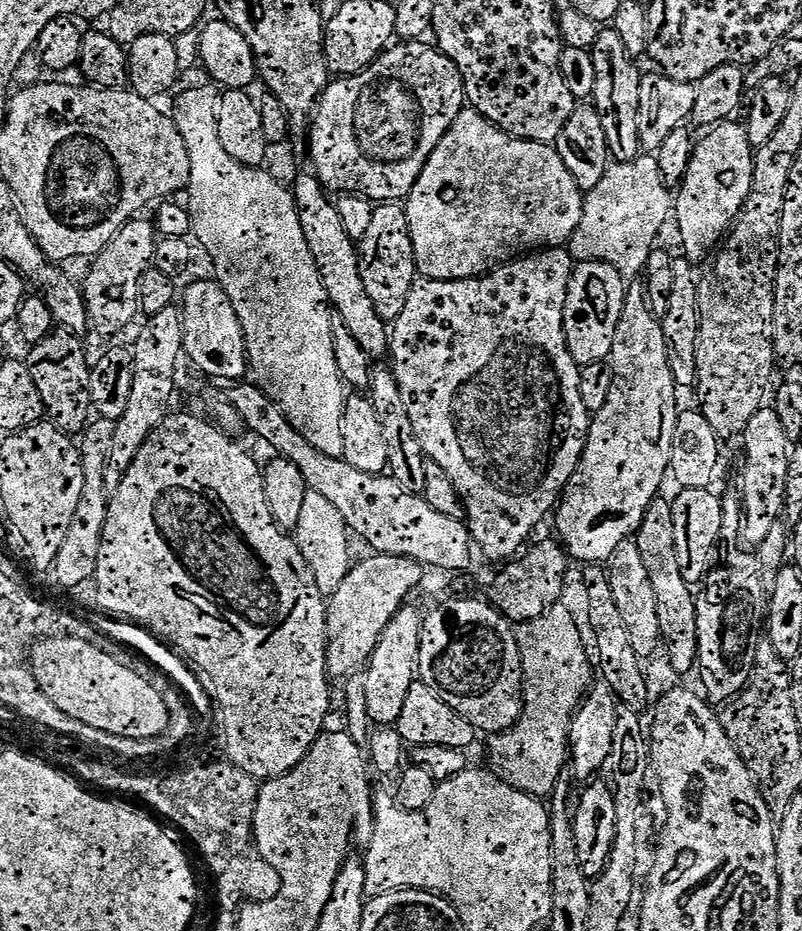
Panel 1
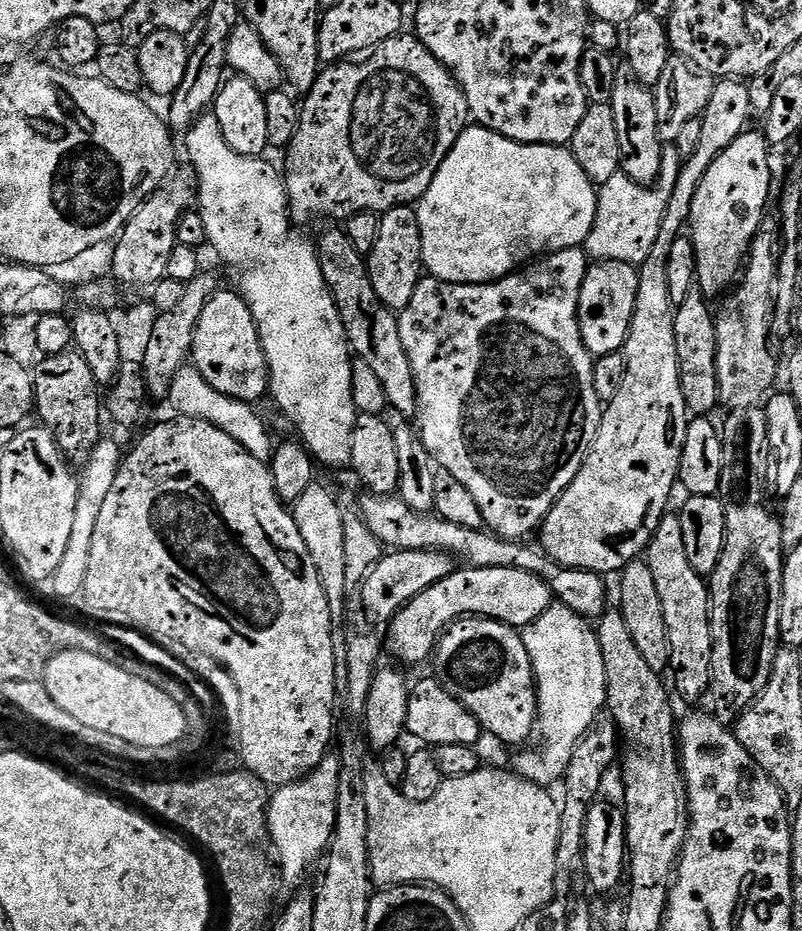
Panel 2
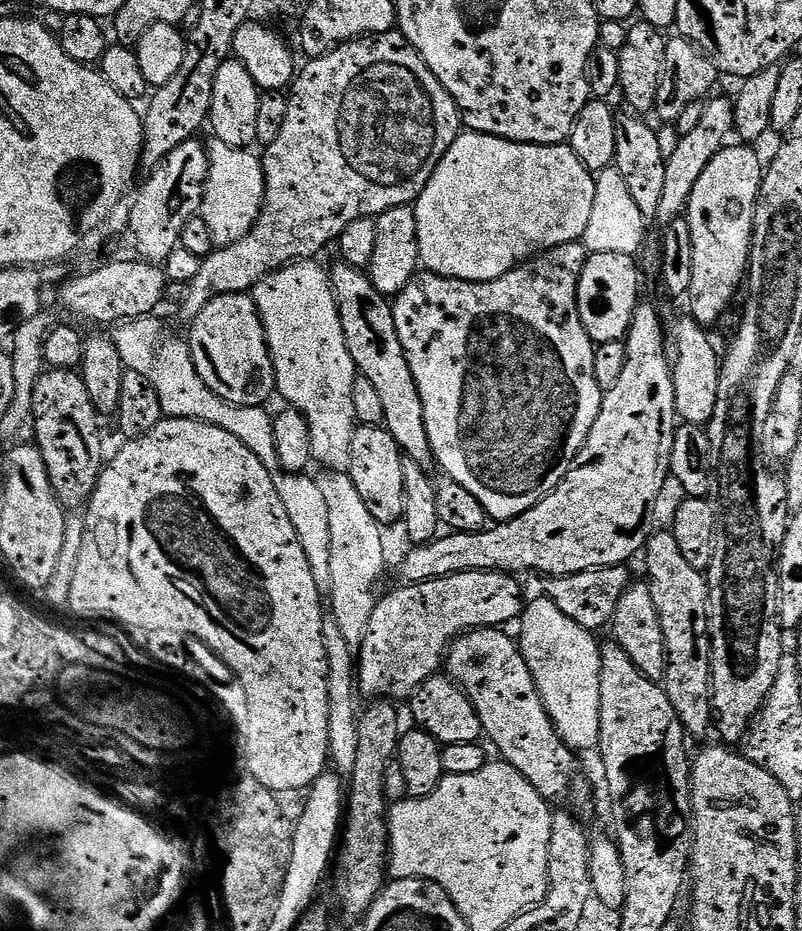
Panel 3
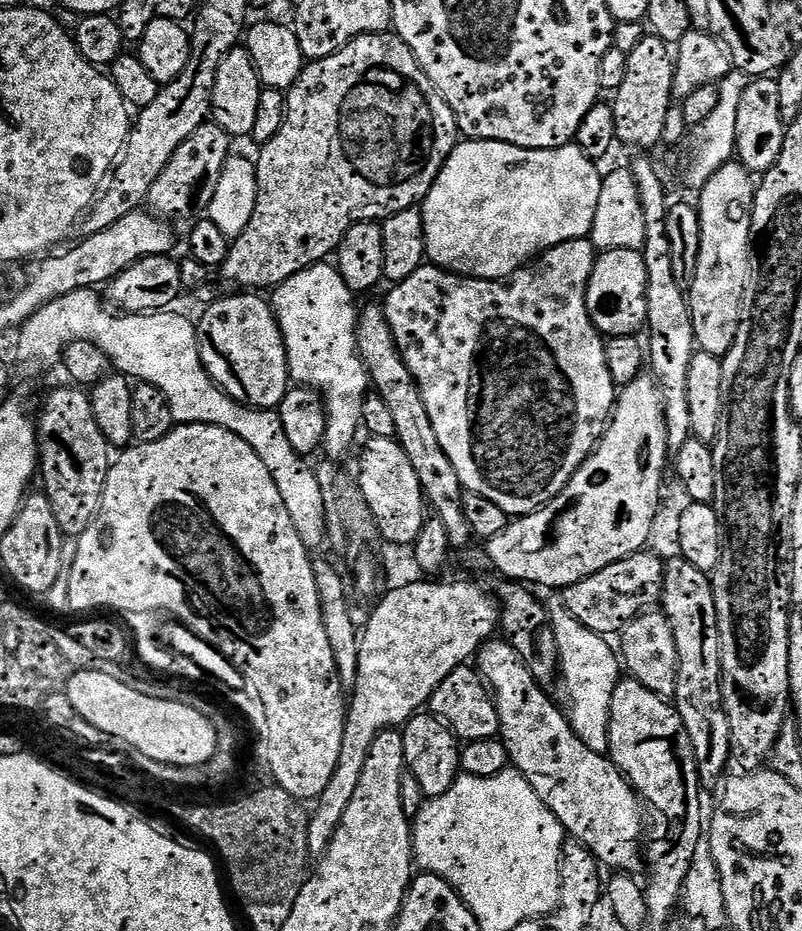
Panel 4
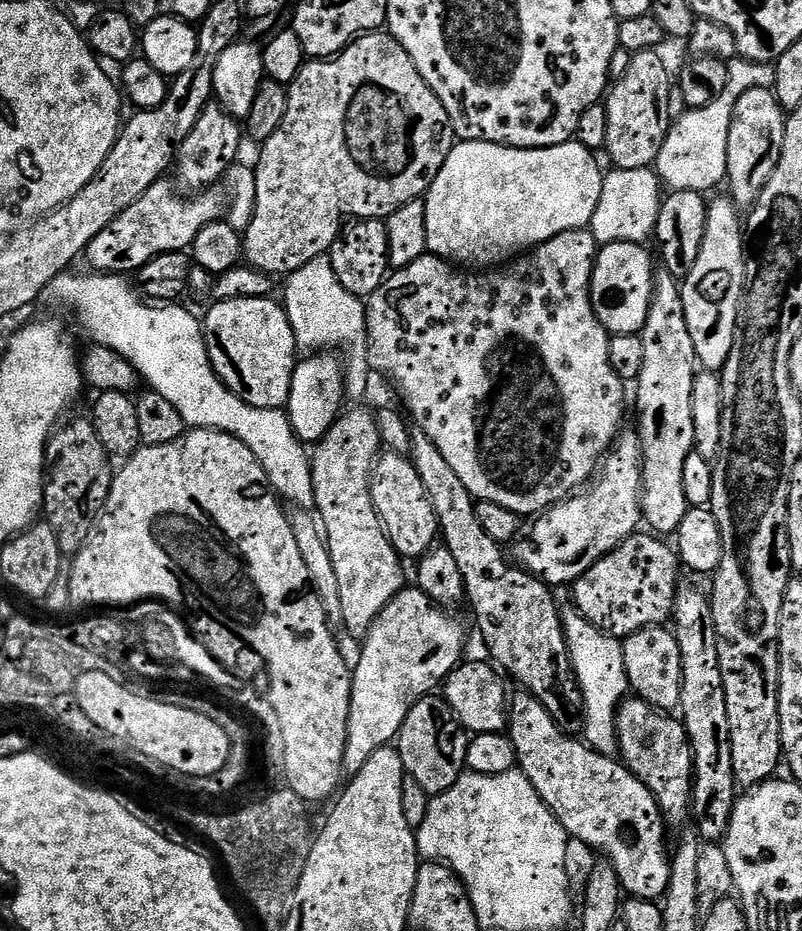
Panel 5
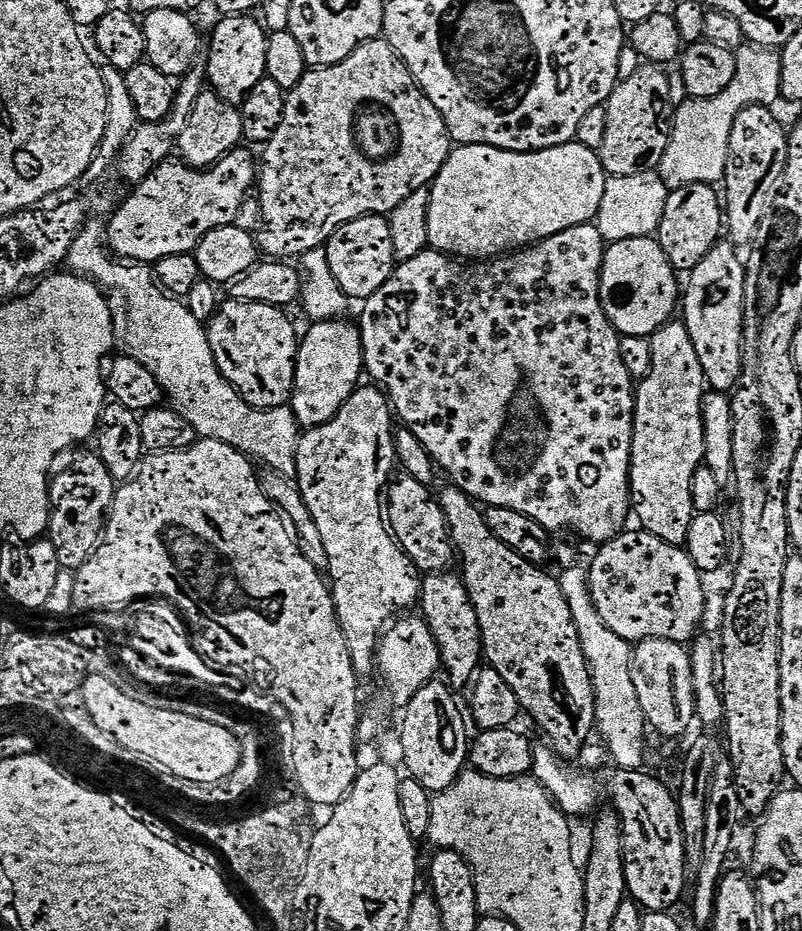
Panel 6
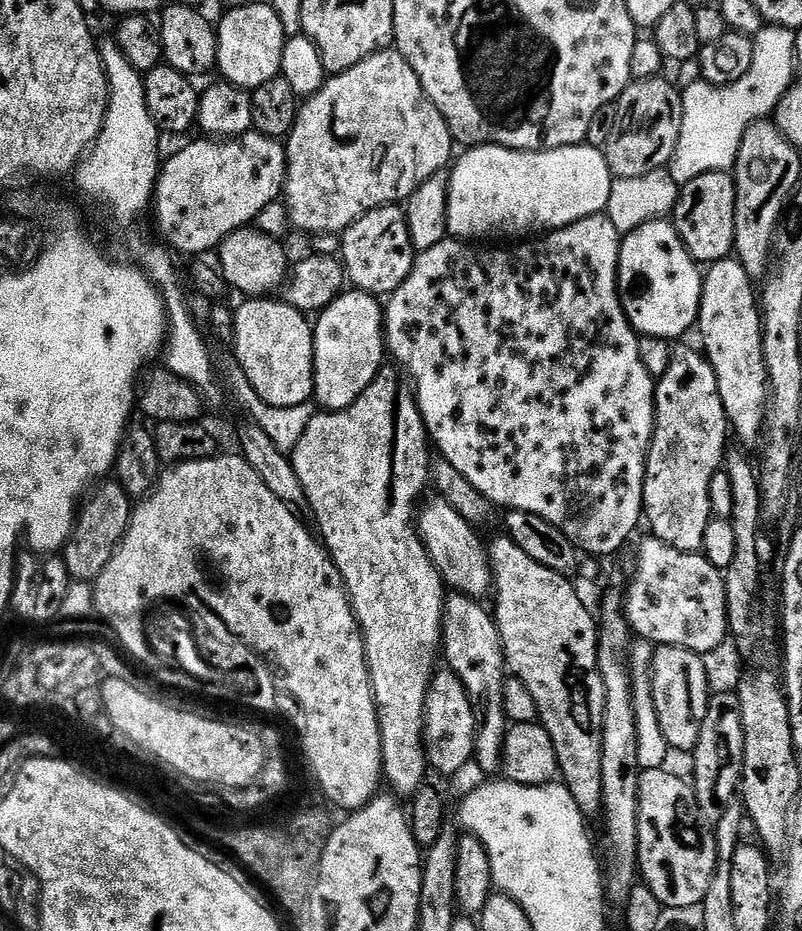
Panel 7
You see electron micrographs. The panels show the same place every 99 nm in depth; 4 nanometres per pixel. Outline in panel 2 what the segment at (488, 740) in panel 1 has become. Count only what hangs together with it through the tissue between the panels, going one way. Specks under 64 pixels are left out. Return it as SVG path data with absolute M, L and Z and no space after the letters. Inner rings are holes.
M559 602L549 603L548 608L532 624L522 630L526 654L532 663L534 681L534 728L540 732L540 745L529 752L520 752L513 758L511 767L516 775L531 784L549 786L562 779L566 774L567 763L571 752L583 737L596 724L599 712L605 711L608 703L606 686L606 668L602 662L602 650L593 625L585 617Z

